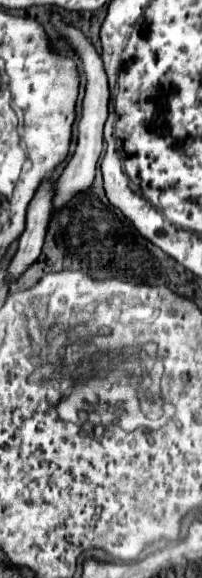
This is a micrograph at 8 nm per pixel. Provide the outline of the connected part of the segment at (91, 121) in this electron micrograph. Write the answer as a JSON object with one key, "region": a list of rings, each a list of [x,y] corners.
{"region":[[[52,16],[52,22],[54,22],[56,30],[60,30],[66,36],[66,40],[76,48],[78,56],[84,62],[84,72],[86,72],[86,78],[88,78],[88,82],[86,82],[86,94],[84,94],[84,100],[82,100],[82,118],[78,122],[78,144],[76,144],[76,152],[70,158],[68,166],[64,168],[64,172],[58,178],[56,188],[54,188],[56,194],[54,194],[54,210],[52,212],[58,212],[58,210],[62,210],[62,206],[66,206],[70,202],[70,198],[74,194],[84,192],[94,182],[96,162],[98,162],[100,152],[102,152],[102,128],[104,128],[104,122],[106,122],[106,116],[108,116],[108,94],[110,92],[108,92],[108,80],[106,80],[106,72],[102,68],[102,60],[96,54],[94,46],[84,38],[84,34],[80,30],[62,24],[62,20],[58,16]]]}

